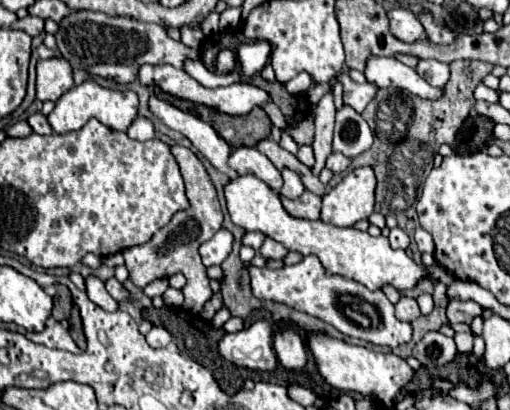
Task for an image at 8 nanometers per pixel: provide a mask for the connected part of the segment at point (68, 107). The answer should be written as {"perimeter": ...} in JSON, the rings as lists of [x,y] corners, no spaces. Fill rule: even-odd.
{"perimeter":[[[84,80],[82,84],[70,88],[64,96],[58,98],[56,108],[50,112],[48,120],[50,120],[50,126],[54,128],[54,132],[58,132],[58,134],[80,130],[90,118],[98,118],[104,126],[108,126],[112,130],[126,130],[132,124],[132,120],[136,118],[136,110],[138,110],[136,92],[108,90],[108,88],[102,88],[100,84],[96,84],[94,80]]]}

